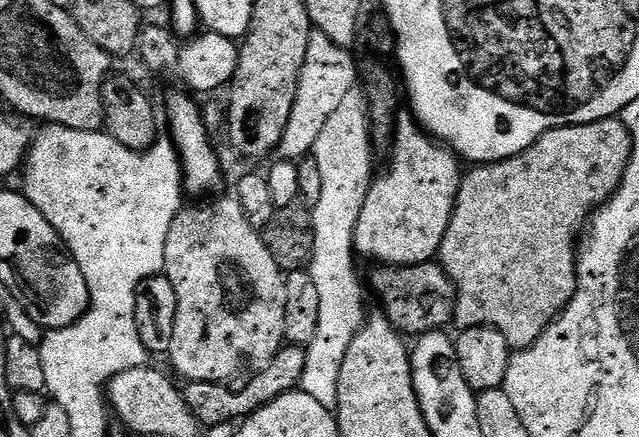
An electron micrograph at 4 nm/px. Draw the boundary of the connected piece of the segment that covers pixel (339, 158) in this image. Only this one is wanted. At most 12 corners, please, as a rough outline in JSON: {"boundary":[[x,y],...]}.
{"boundary":[[364,89],[311,153],[323,193],[307,263],[319,332],[300,389],[337,409],[339,372],[367,317],[353,237],[375,177]]}

